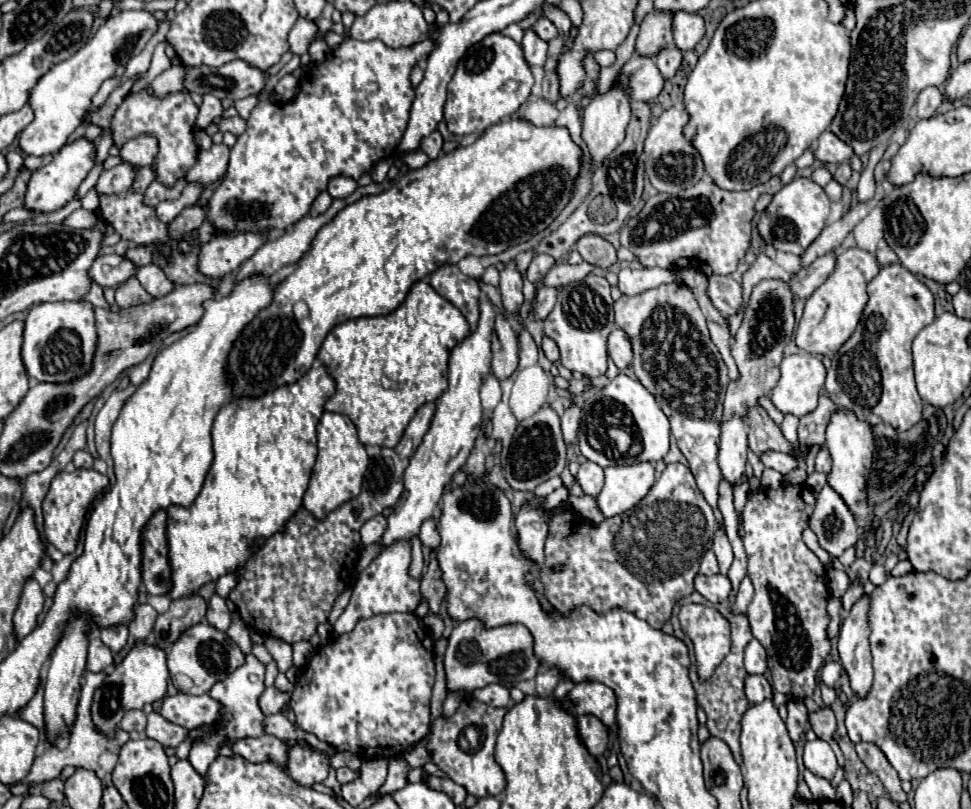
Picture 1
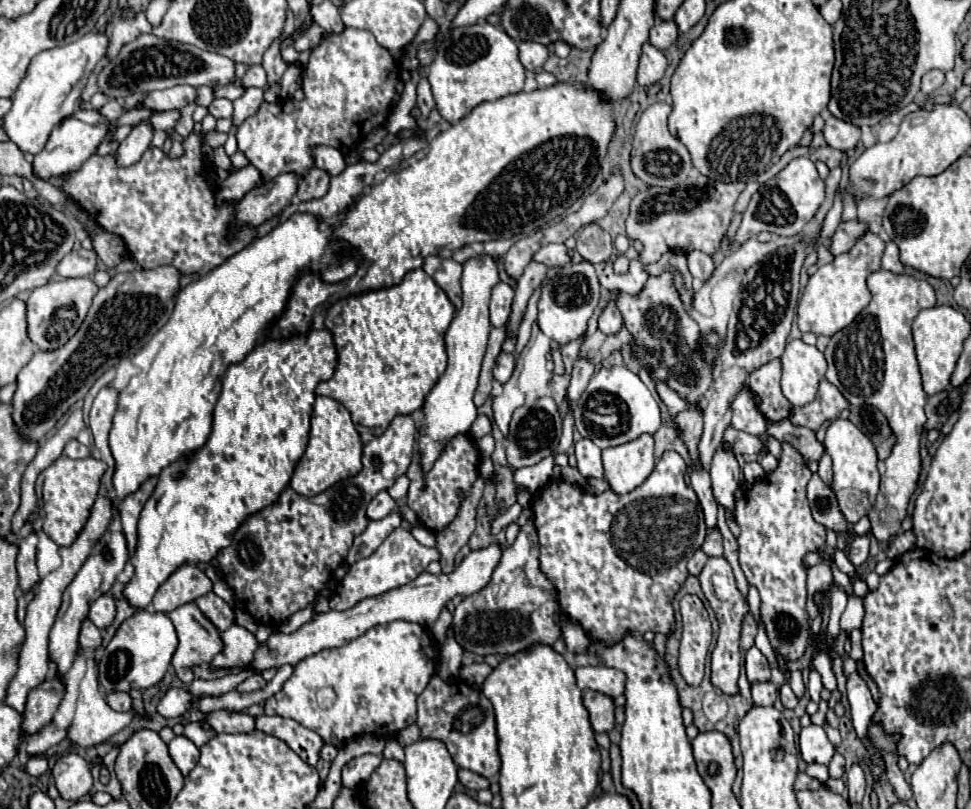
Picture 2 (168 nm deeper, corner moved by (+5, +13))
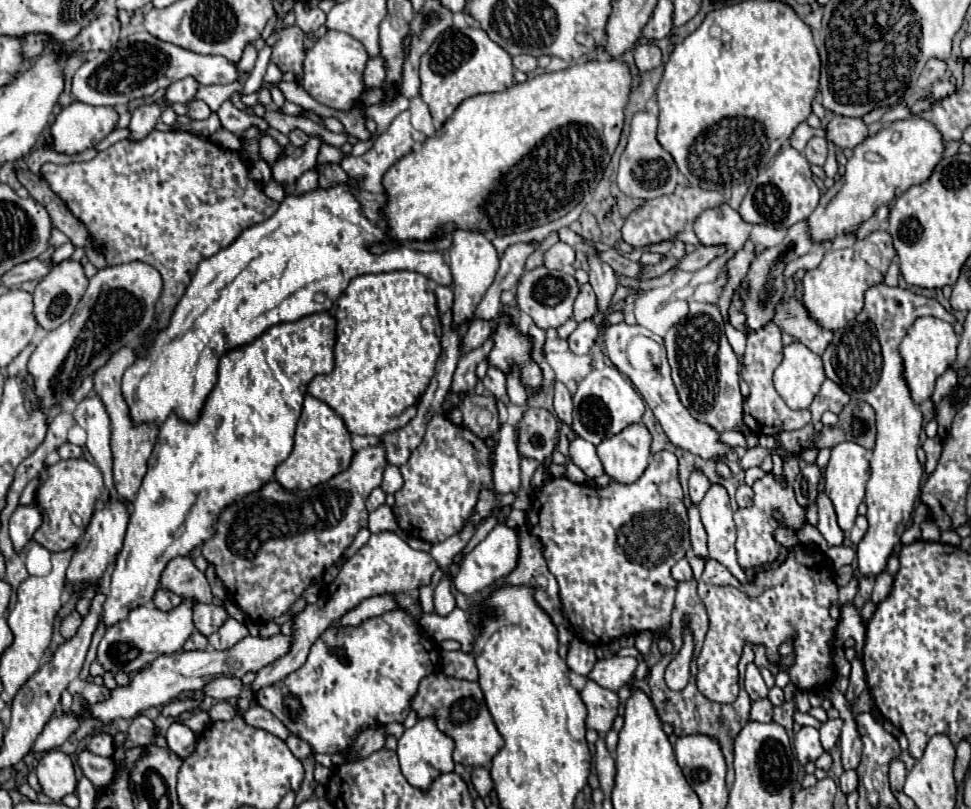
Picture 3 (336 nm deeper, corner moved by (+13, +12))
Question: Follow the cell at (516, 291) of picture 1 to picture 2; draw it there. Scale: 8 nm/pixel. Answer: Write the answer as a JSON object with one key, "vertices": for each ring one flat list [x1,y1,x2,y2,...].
{"vertices":[[497,283,493,287,491,293,491,325,493,327,503,327,509,319,509,309,511,309,511,301,513,301,513,289,505,283]]}

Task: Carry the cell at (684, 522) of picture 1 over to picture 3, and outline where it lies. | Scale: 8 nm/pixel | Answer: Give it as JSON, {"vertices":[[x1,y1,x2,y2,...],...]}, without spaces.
{"vertices":[[673,452,653,454,647,470,633,484,611,482,601,490,587,484,575,484,567,478,545,480,527,510,527,518,531,532,543,544,547,568,557,578,563,614,579,632,577,636,581,640,587,640,591,646,603,646,621,636,649,630,659,638,659,650,663,654,673,650,673,644,665,634,669,630,677,590,677,580,671,576,671,568,677,560,685,558,685,552,691,548,687,510,677,480,677,458]]}

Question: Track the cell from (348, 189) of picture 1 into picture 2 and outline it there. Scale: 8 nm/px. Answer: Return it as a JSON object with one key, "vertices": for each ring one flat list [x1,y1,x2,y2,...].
{"vertices":[[315,145,311,151,313,151,313,163,315,163,315,167,325,169,331,175,337,175,339,171,343,171,345,161,343,161,343,153,339,149]]}

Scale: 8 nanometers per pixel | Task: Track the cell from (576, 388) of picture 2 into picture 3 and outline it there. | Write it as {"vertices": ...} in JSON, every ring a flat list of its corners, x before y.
{"vertices":[[585,320,577,326,577,330,567,338,569,342,569,350,577,356,585,356,589,352,589,348,593,346,595,338,597,338,597,326,593,324,593,320]]}

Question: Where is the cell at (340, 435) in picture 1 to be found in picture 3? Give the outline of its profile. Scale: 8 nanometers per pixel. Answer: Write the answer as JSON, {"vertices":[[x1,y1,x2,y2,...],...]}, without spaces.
{"vertices":[[305,396,303,412,297,422,295,446,285,462,281,462,275,470,275,480,287,490,307,490,309,486,323,484,347,470,351,464,355,450,351,448,351,434,345,428,343,420,321,400,315,396]]}

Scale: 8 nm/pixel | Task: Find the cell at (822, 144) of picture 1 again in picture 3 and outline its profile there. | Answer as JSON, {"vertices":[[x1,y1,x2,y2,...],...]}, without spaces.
{"vertices":[[833,116,825,128,827,140,839,148,855,148,867,138,867,126,861,118]]}

